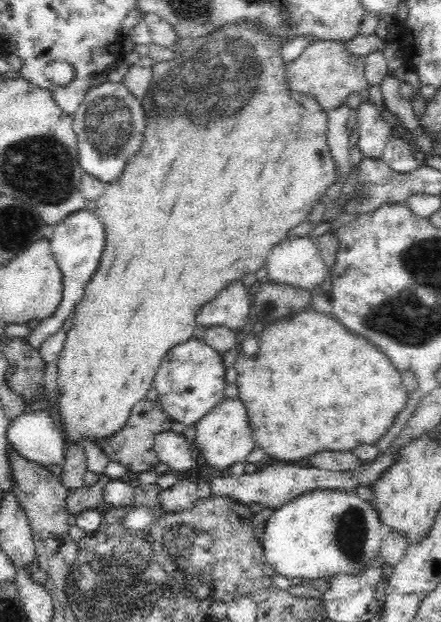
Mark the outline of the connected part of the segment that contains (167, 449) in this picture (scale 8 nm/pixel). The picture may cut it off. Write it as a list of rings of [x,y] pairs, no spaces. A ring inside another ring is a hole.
[[[164,430],[154,438],[154,451],[159,462],[168,464],[169,468],[183,472],[195,467],[194,458],[191,456],[191,444],[185,439],[183,433]]]

